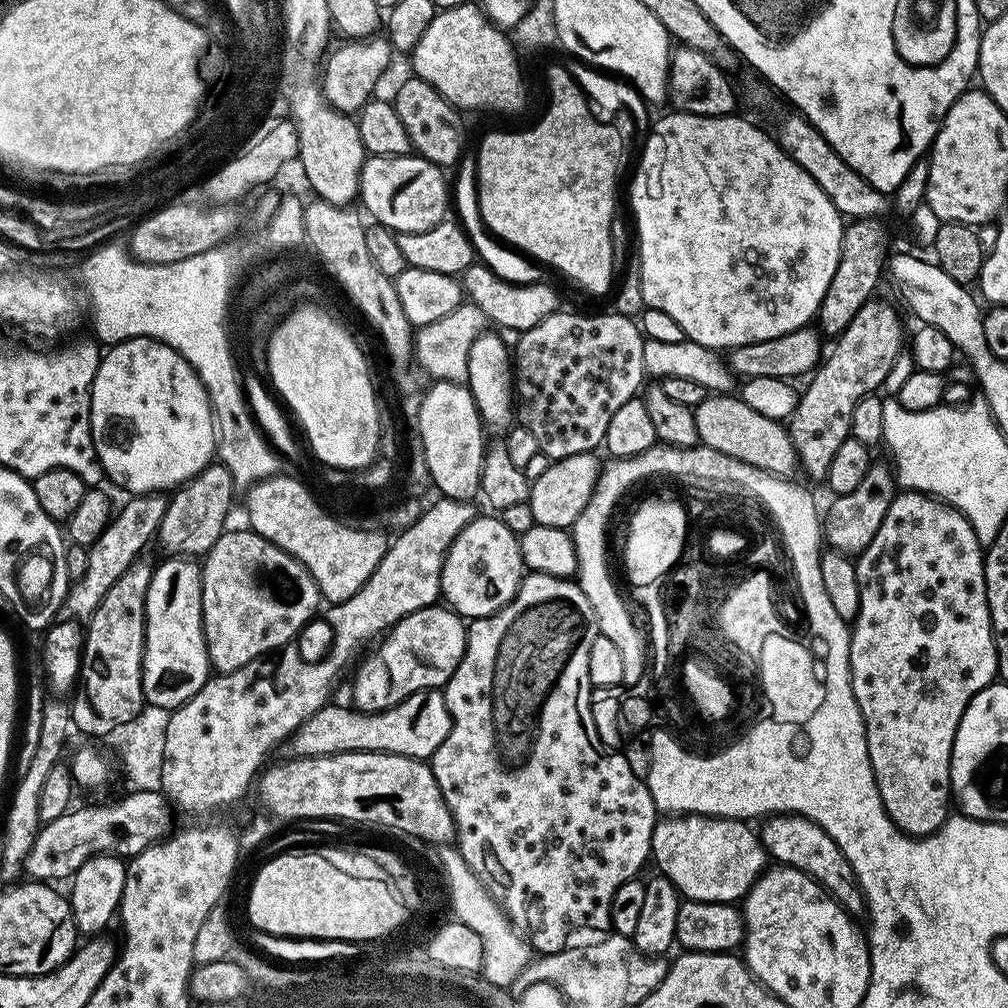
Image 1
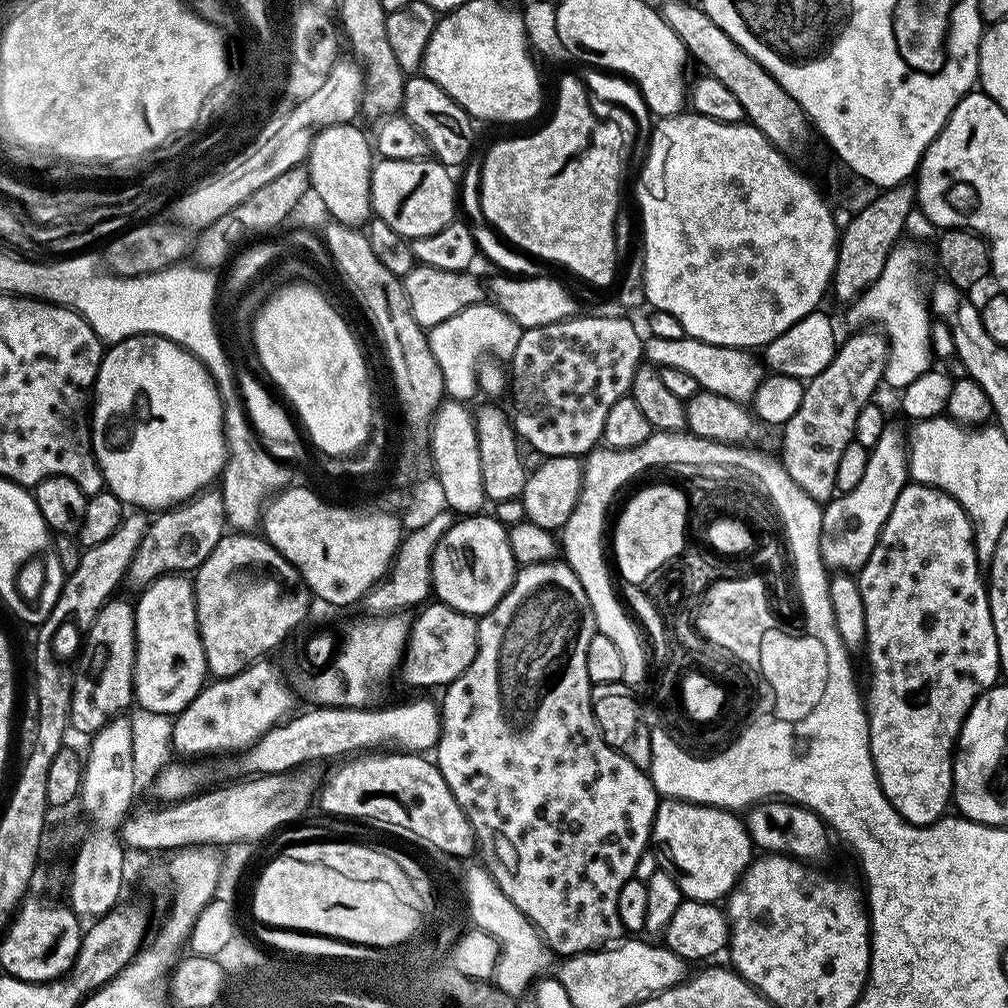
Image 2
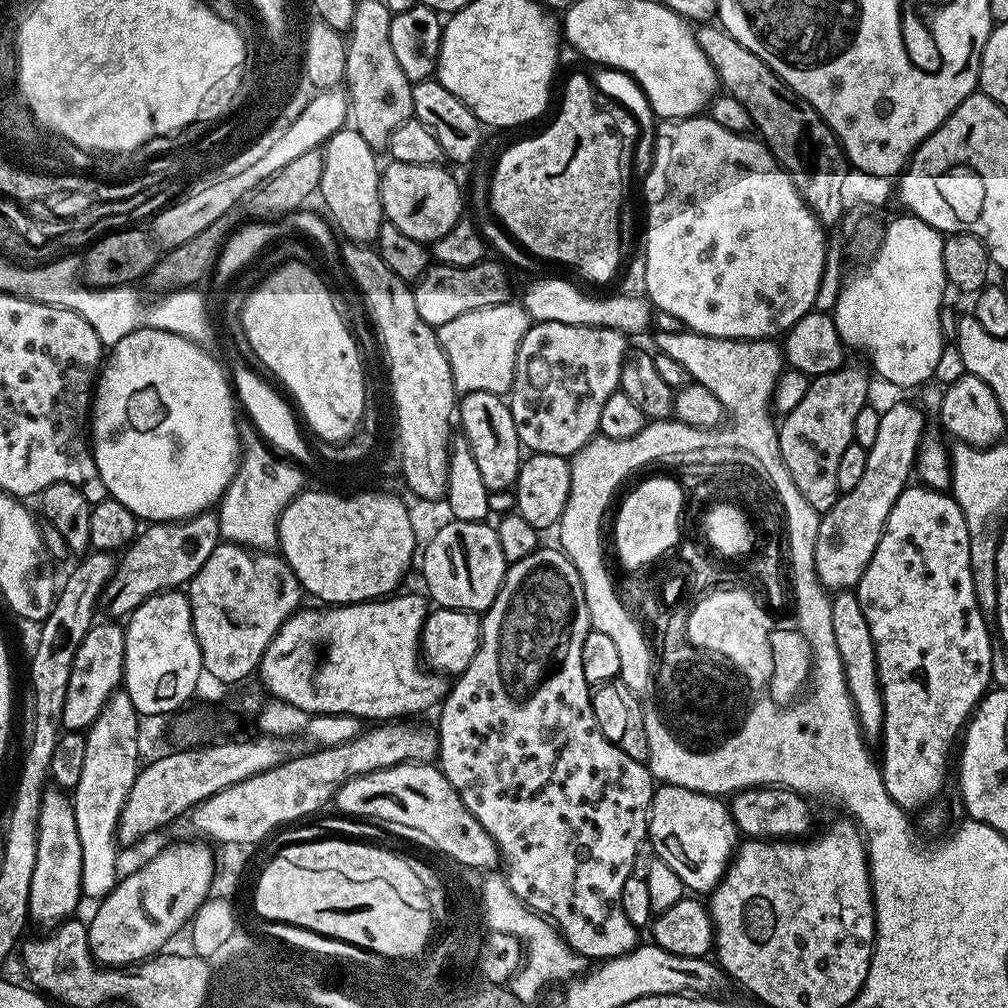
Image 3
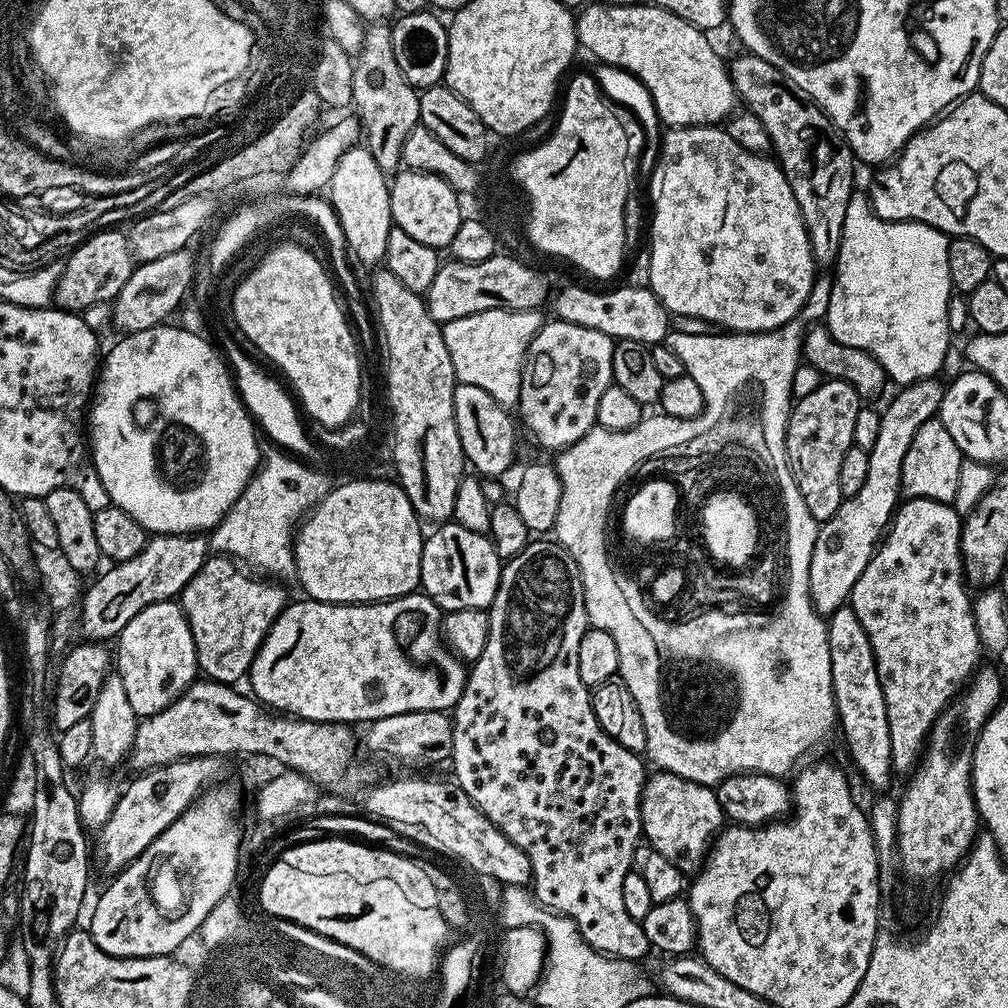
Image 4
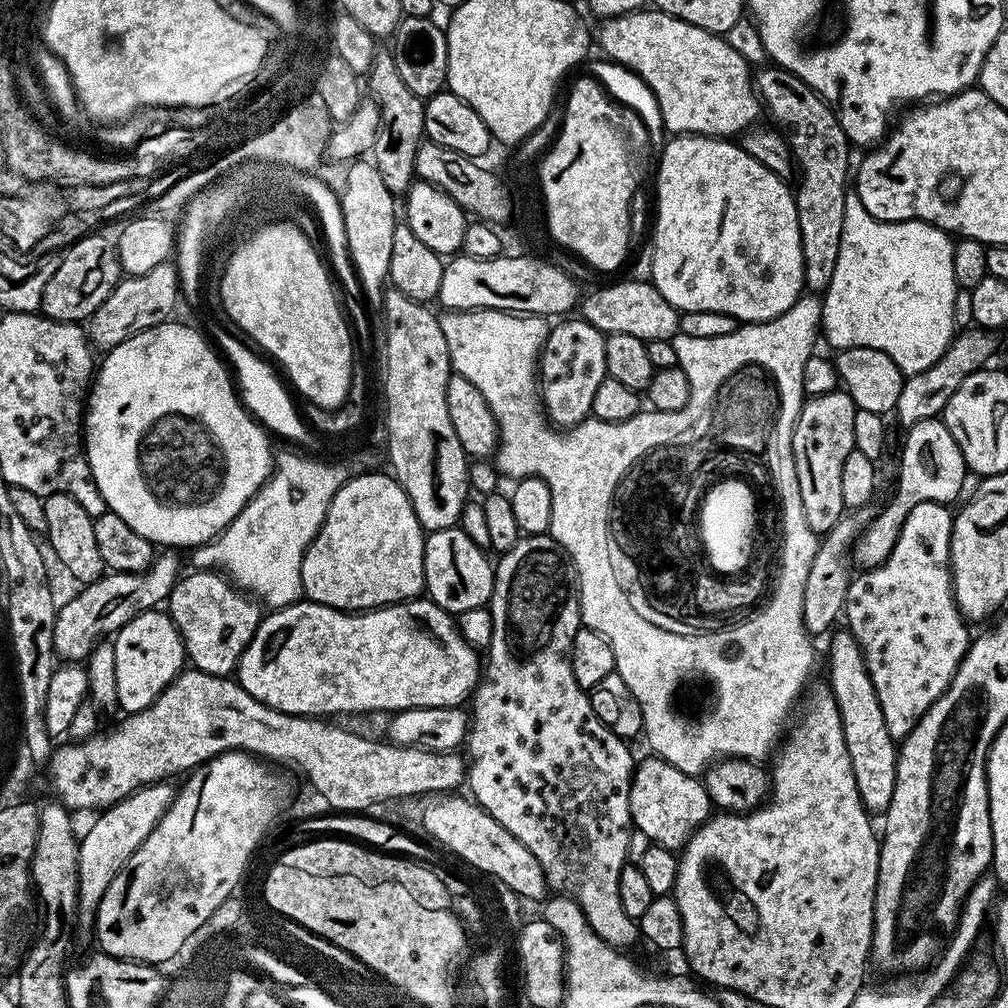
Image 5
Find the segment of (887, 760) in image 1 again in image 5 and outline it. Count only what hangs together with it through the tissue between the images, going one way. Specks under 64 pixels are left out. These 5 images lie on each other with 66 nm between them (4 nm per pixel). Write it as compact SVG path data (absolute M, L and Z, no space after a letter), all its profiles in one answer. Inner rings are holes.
M924 500L918 506L914 506L914 510L910 510L910 514L906 514L906 522L902 522L902 534L898 534L898 542L894 542L894 550L890 550L890 558L886 558L886 562L882 562L876 568L861 571L859 573L861 576L857 580L855 577L848 585L842 616L845 621L848 619L847 631L852 632L856 641L862 646L868 673L874 682L874 690L878 694L878 703L882 706L882 718L886 718L886 730L890 730L893 740L897 742L903 741L905 736L912 733L914 726L922 718L922 714L926 714L926 710L930 710L932 703L948 689L954 674L958 670L958 666L962 662L962 658L968 652L970 643L970 635L968 636L969 625L961 616L952 593L950 538L952 537L953 515L953 509L949 505L935 504L932 500Z

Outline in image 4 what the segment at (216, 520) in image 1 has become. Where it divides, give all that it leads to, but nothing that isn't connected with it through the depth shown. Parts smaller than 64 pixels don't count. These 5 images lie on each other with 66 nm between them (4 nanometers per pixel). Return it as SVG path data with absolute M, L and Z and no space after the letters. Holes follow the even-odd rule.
M153 535L141 552L134 554L134 558L113 563L108 569L105 567L95 577L97 580L83 589L78 604L79 635L88 642L108 642L108 639L111 641L119 637L120 631L130 618L134 618L134 614L146 610L146 606L154 602L179 597L186 582L198 574L209 555L210 540L207 535Z

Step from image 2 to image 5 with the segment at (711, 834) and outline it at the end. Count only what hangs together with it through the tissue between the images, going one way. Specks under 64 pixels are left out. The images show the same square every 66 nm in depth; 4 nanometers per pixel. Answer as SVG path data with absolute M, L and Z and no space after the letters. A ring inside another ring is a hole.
M648 754L644 761L635 765L630 786L630 814L637 833L645 836L645 841L660 844L663 848L683 849L692 833L708 819L713 811L712 799L706 794L703 783L697 777L678 770L678 766L670 766L670 762L661 760L655 754Z

